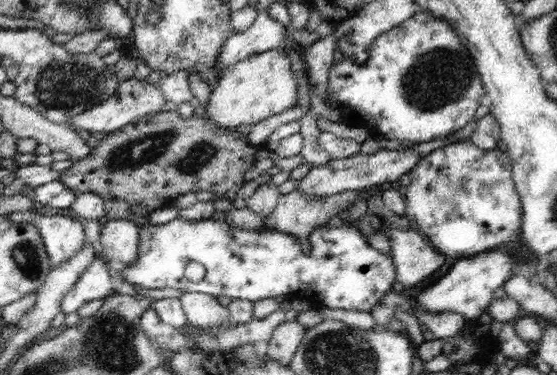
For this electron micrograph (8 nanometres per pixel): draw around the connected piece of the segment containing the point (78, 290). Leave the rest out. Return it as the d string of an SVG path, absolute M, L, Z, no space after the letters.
M99 256L91 262L91 266L79 278L79 281L69 290L61 302L61 312L65 315L77 313L87 301L104 301L106 296L114 294L109 270Z

